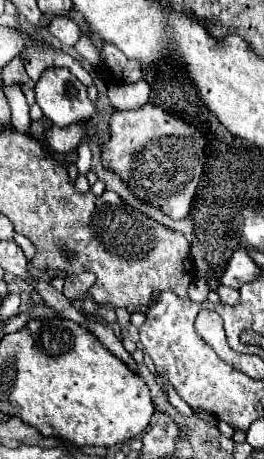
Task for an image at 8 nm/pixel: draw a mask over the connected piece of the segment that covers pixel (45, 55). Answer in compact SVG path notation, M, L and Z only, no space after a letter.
M48 44L46 46L26 46L22 56L24 56L26 72L34 82L38 80L38 74L42 74L42 70L52 68L52 66L64 66L85 86L90 87L94 83L92 76L80 66L78 60L74 60L70 54L58 48L52 48Z

